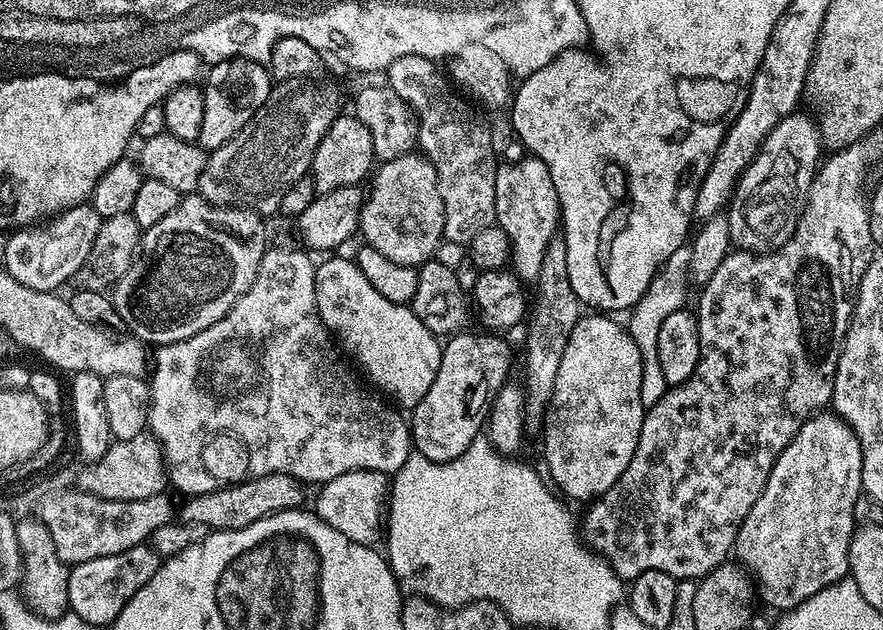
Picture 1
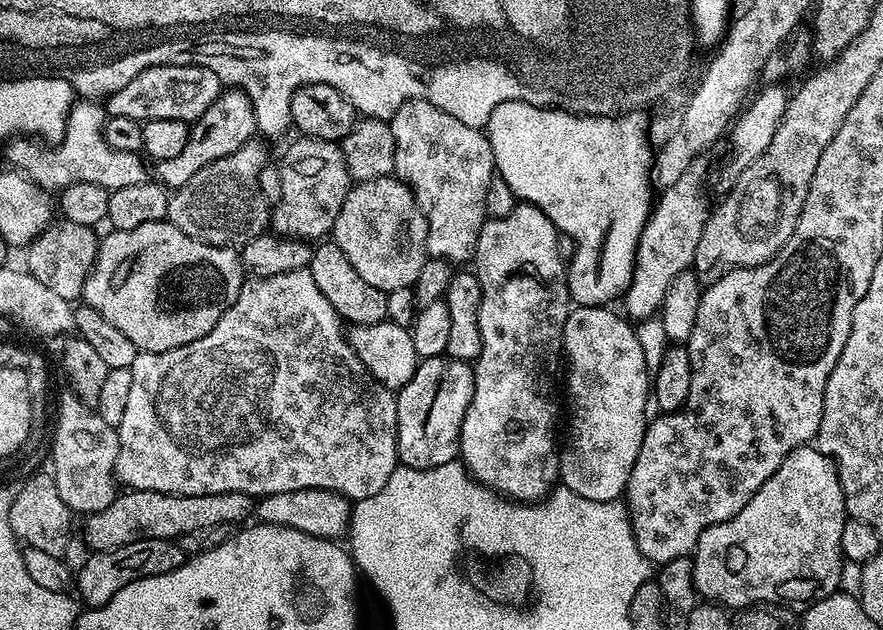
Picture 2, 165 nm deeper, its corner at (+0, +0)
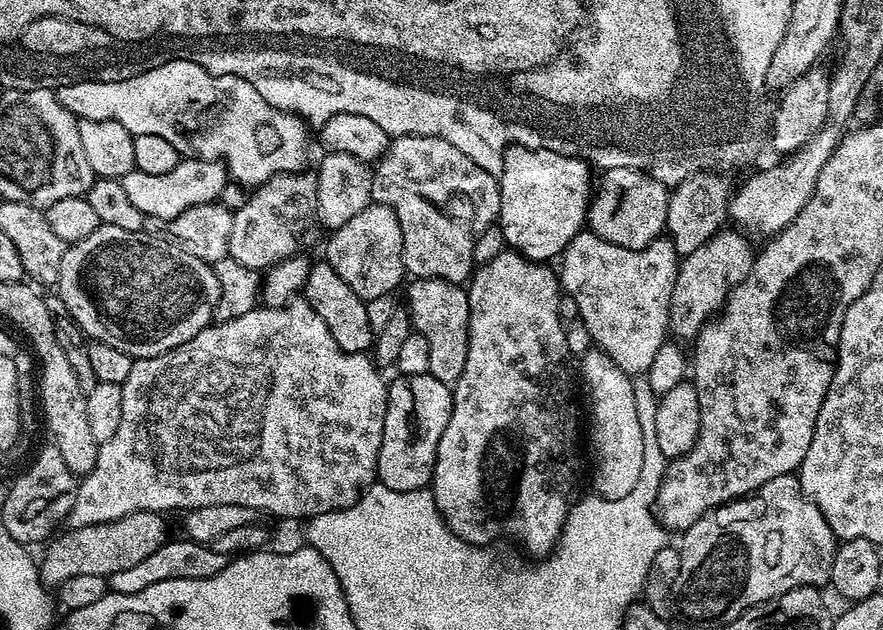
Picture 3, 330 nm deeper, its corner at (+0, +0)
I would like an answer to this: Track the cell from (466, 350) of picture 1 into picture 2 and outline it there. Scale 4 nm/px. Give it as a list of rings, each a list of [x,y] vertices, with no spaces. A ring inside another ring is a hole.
[[[450,355],[425,356],[396,398],[396,455],[406,468],[453,463],[460,450],[460,427],[476,386],[473,365]]]

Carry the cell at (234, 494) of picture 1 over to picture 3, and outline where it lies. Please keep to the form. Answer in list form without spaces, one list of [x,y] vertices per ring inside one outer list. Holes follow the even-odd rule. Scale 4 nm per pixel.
[[[131,512],[105,524],[91,524],[61,531],[43,549],[44,561],[41,559],[38,564],[40,579],[45,585],[59,586],[75,575],[96,574],[110,577],[118,570],[127,570],[129,566],[142,562],[142,558],[150,558],[150,554],[154,554],[158,546],[170,539],[168,524],[164,520],[167,519],[159,512]]]

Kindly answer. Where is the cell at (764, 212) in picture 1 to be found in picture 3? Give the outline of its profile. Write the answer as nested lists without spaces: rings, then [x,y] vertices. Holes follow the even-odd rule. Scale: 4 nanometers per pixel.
[[[721,230],[709,238],[704,245],[693,253],[685,255],[676,269],[674,290],[670,294],[670,310],[667,327],[681,341],[691,341],[704,329],[724,307],[724,301],[750,274],[754,263],[754,248],[748,245],[749,237],[743,231],[727,232]],[[684,339],[684,340],[683,340]]]

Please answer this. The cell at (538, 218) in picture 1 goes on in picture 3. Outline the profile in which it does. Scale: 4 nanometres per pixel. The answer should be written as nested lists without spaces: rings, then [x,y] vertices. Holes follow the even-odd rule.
[[[505,250],[505,251],[502,251],[502,252],[500,252],[500,253],[499,253],[499,254],[498,254],[498,258],[490,258],[490,262],[486,262],[486,263],[485,263],[485,264],[481,264],[481,265],[479,265],[479,267],[477,267],[477,268],[476,268],[476,269],[475,269],[475,271],[473,271],[473,273],[472,273],[472,275],[471,275],[471,277],[470,277],[470,283],[469,283],[469,284],[468,284],[468,285],[467,285],[467,290],[468,290],[468,301],[469,301],[469,302],[470,302],[470,322],[469,322],[469,323],[468,323],[468,349],[467,349],[467,350],[466,350],[466,370],[462,370],[462,374],[461,374],[461,375],[460,375],[460,377],[458,377],[458,378],[457,378],[457,380],[456,380],[456,382],[455,382],[455,385],[454,385],[454,387],[453,387],[453,388],[452,388],[452,413],[451,413],[451,414],[450,414],[450,422],[446,422],[446,430],[442,430],[442,438],[441,438],[441,439],[440,439],[440,441],[439,441],[439,442],[438,442],[438,454],[437,454],[437,455],[436,455],[436,461],[435,461],[435,462],[434,462],[434,474],[433,474],[433,475],[432,475],[432,483],[431,483],[431,485],[430,485],[430,491],[431,491],[431,493],[432,493],[432,497],[433,497],[433,498],[434,498],[434,502],[435,502],[435,503],[436,503],[436,505],[437,505],[437,506],[439,506],[439,507],[440,507],[440,512],[441,512],[441,513],[442,513],[442,515],[443,515],[443,516],[444,516],[444,520],[445,520],[445,522],[447,522],[447,523],[448,523],[448,527],[449,527],[449,528],[451,528],[451,529],[452,529],[452,532],[453,532],[453,533],[454,533],[454,534],[458,534],[458,538],[462,538],[462,539],[463,539],[463,540],[465,540],[465,541],[466,541],[466,542],[470,542],[470,543],[471,543],[471,544],[478,544],[478,545],[481,545],[481,546],[492,546],[492,545],[495,545],[495,543],[494,543],[494,542],[495,542],[495,540],[500,540],[500,539],[502,539],[502,538],[503,538],[503,536],[509,536],[509,538],[510,538],[510,539],[512,539],[512,540],[521,540],[521,542],[522,542],[522,543],[524,543],[524,548],[525,548],[525,550],[526,550],[526,551],[528,551],[528,552],[529,552],[529,554],[530,554],[530,555],[532,555],[532,556],[529,556],[529,557],[532,557],[532,558],[543,558],[543,557],[545,557],[545,556],[547,556],[547,555],[548,555],[548,553],[549,553],[549,552],[551,552],[551,551],[553,551],[553,549],[555,549],[555,547],[556,547],[556,541],[557,541],[557,540],[559,540],[559,538],[560,538],[560,531],[561,531],[561,530],[562,530],[562,529],[563,529],[563,528],[564,528],[564,524],[565,524],[565,523],[566,523],[566,521],[568,521],[568,512],[569,512],[569,511],[570,511],[570,510],[571,510],[571,509],[572,509],[572,505],[573,505],[573,504],[575,504],[575,503],[576,503],[576,501],[577,501],[577,499],[578,499],[578,493],[576,493],[576,491],[578,491],[578,490],[579,490],[579,488],[580,488],[580,475],[582,475],[582,474],[583,474],[583,472],[584,472],[584,475],[585,475],[585,472],[586,472],[586,460],[583,460],[583,458],[582,458],[582,457],[580,457],[580,414],[581,414],[581,418],[582,418],[582,412],[581,412],[581,410],[580,410],[580,412],[579,412],[579,410],[578,410],[578,409],[576,409],[576,400],[575,400],[575,398],[574,398],[574,397],[572,397],[572,372],[571,372],[571,370],[570,370],[570,369],[568,369],[568,336],[567,336],[567,334],[566,334],[566,333],[564,333],[564,324],[563,324],[563,322],[562,322],[562,321],[560,321],[560,300],[561,300],[561,301],[562,301],[562,289],[561,289],[561,287],[560,287],[560,281],[559,281],[559,279],[558,279],[558,276],[557,276],[557,273],[556,273],[556,272],[555,272],[555,271],[553,271],[553,269],[552,269],[552,272],[551,272],[551,270],[550,270],[550,269],[548,269],[548,267],[549,267],[549,265],[548,265],[548,264],[547,264],[547,263],[544,263],[544,262],[537,262],[537,261],[534,261],[534,260],[528,260],[528,259],[526,259],[526,257],[525,257],[525,256],[521,256],[521,255],[520,255],[520,253],[518,253],[518,252],[514,252],[514,251],[511,251],[511,250]]]

